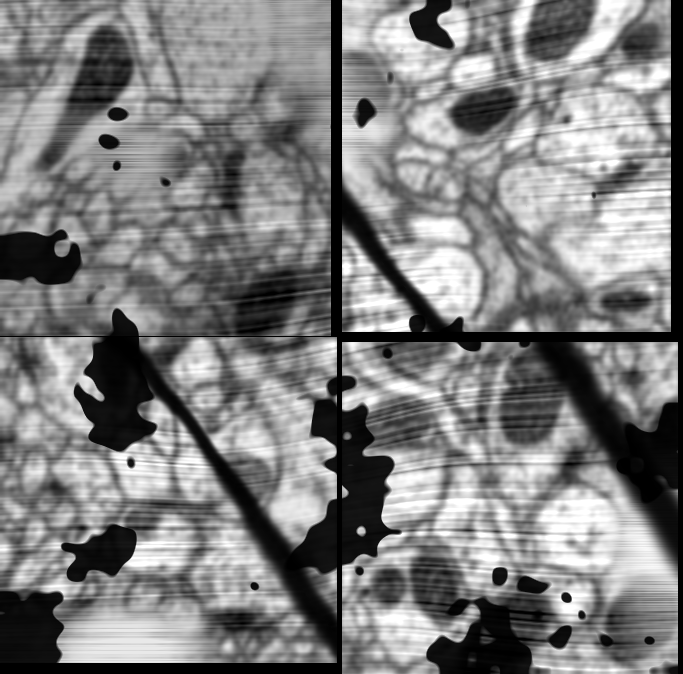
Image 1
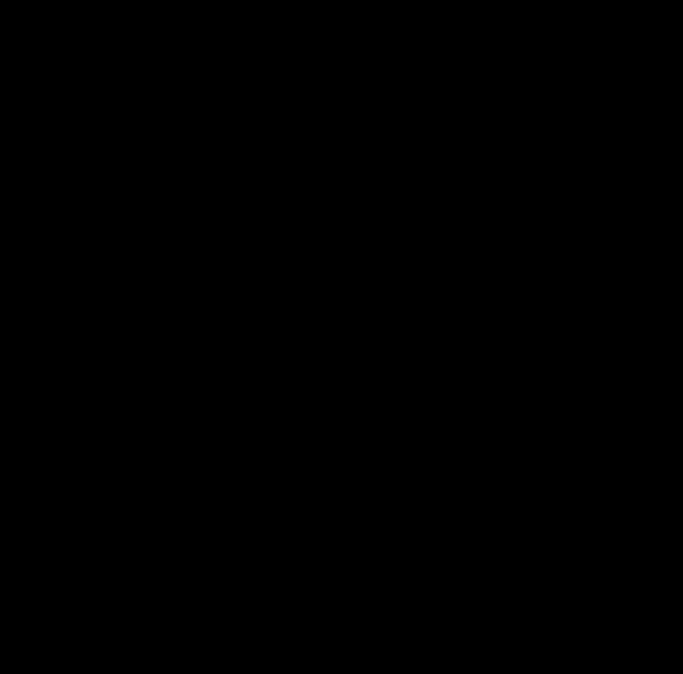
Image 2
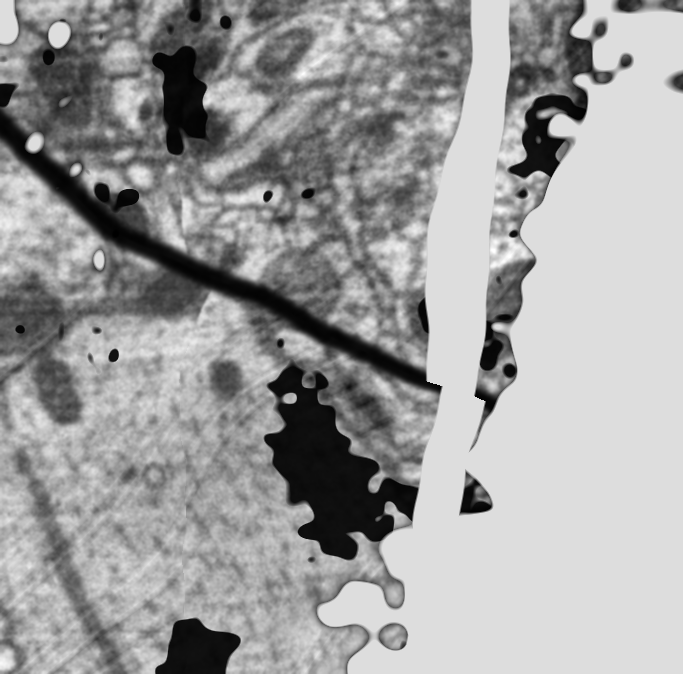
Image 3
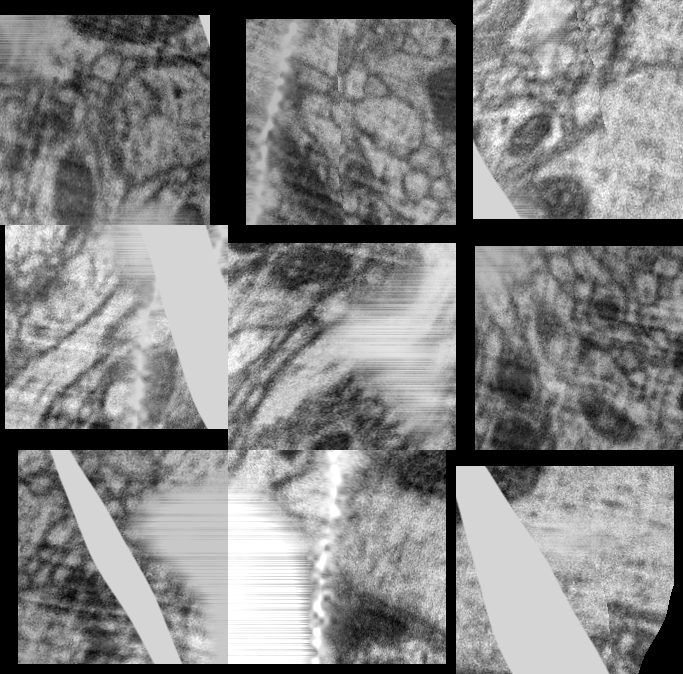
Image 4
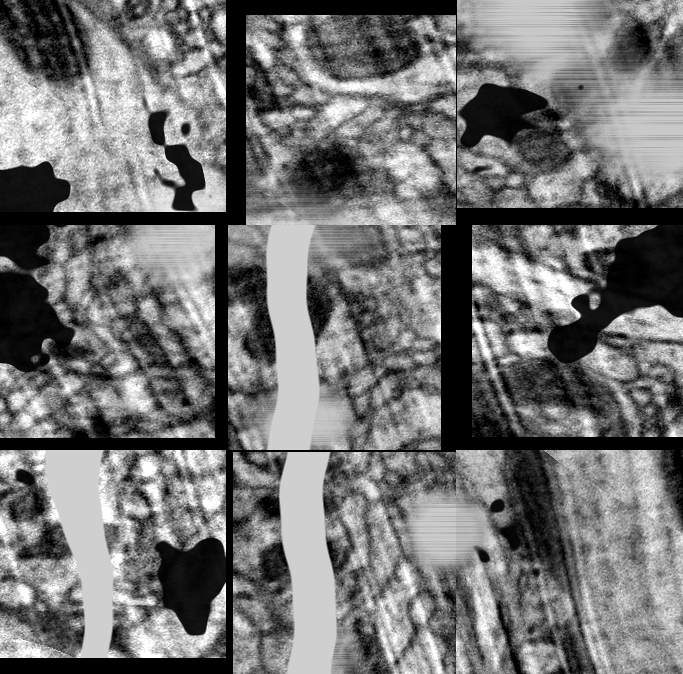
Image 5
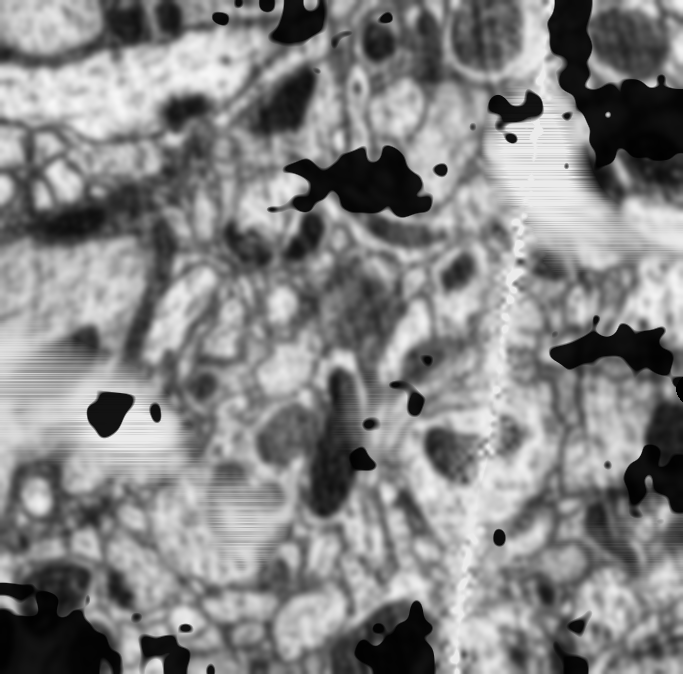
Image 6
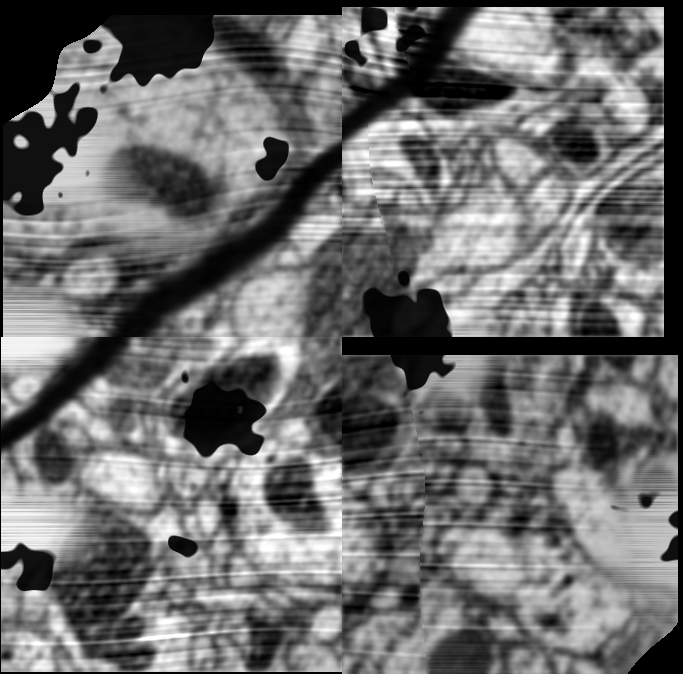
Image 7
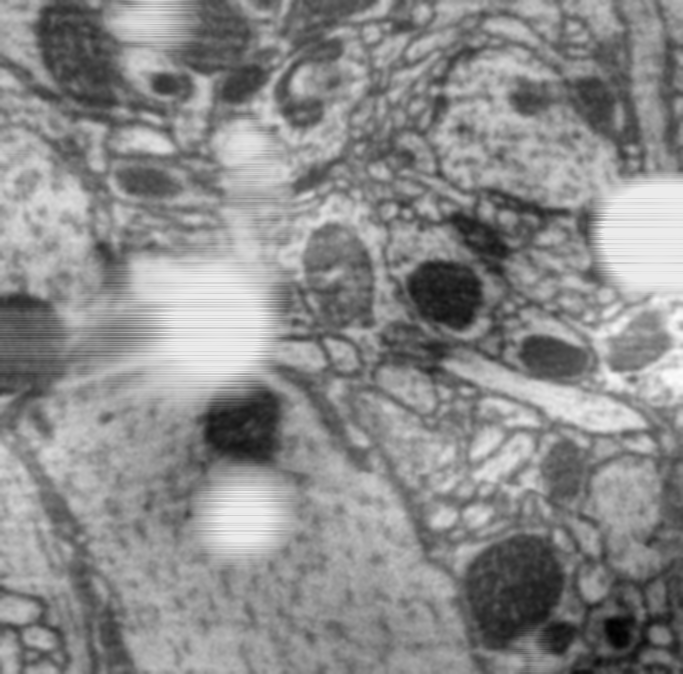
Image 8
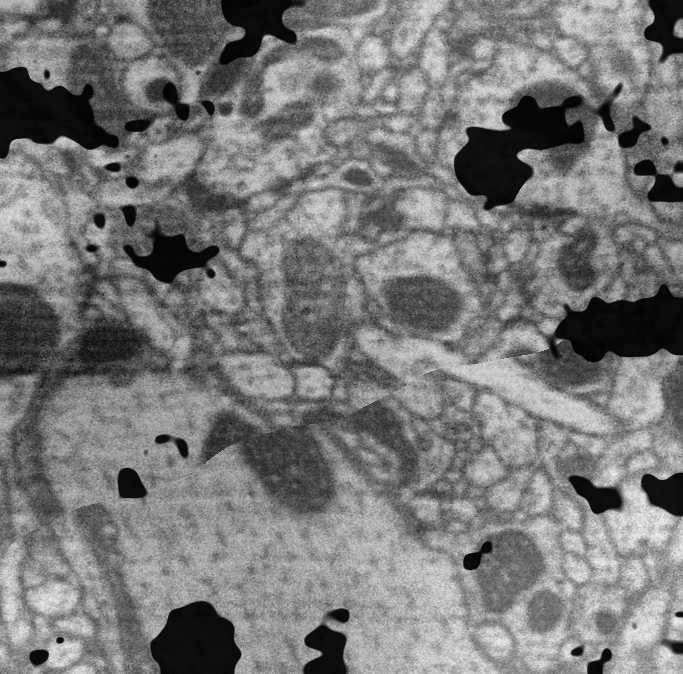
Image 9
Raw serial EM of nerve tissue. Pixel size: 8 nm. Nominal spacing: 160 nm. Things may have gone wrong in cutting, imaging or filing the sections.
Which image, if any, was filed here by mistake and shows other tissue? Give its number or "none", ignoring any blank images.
1

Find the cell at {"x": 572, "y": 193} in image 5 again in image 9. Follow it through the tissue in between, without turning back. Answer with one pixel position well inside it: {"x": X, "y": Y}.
{"x": 170, "y": 164}

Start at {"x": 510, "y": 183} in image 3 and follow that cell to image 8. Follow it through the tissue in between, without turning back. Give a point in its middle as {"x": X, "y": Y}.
{"x": 412, "y": 147}

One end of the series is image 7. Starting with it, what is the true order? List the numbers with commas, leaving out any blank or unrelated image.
7, 6, 4, 5, 9, 8, 3

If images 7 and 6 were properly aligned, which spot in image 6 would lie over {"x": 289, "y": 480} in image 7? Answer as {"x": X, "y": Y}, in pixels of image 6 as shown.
{"x": 434, "y": 445}

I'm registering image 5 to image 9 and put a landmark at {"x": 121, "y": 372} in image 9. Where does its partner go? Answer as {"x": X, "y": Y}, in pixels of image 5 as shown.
{"x": 349, "y": 174}

